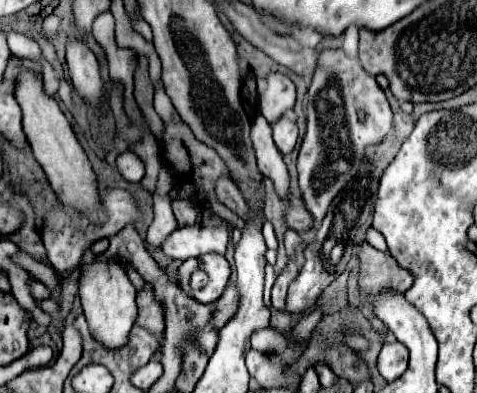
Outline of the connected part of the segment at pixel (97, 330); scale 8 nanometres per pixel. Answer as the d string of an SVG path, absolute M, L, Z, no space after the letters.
M117 260L83 262L79 276L79 298L91 332L107 348L119 348L127 344L129 330L137 318L135 292L135 286L131 284L123 266Z

